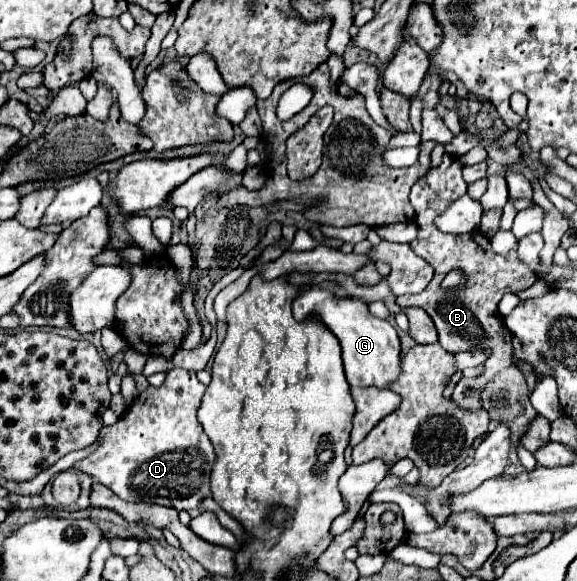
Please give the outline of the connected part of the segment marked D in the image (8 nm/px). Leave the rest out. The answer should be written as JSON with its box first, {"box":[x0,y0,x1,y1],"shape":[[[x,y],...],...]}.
{"box":[74,368,216,510],"shape":[[[182,368],[170,370],[166,382],[160,388],[148,386],[144,392],[136,396],[134,404],[120,416],[116,424],[102,428],[104,440],[100,448],[88,458],[76,462],[74,468],[90,476],[96,476],[96,482],[102,482],[124,500],[150,502],[150,504],[170,506],[176,510],[192,510],[200,506],[202,500],[210,496],[210,474],[216,462],[214,446],[212,442],[208,442],[208,436],[204,434],[200,422],[196,420],[196,412],[200,408],[204,390],[206,386],[198,382],[194,372]]]}

